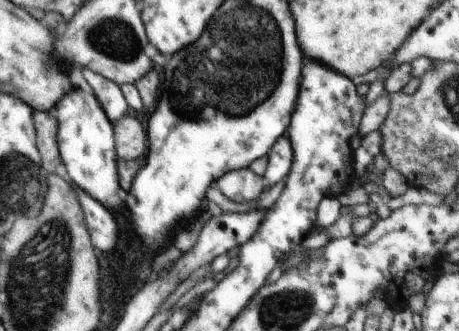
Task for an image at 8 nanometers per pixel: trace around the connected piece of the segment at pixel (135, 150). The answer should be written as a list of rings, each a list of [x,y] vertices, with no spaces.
[[[132,116],[121,119],[115,127],[116,153],[125,161],[136,160],[146,152],[146,132]]]

